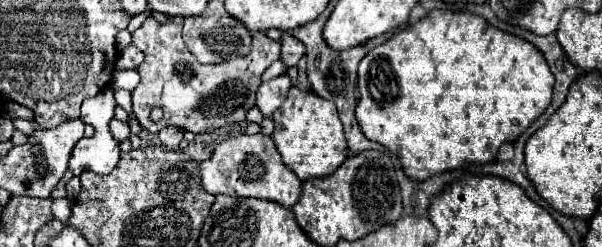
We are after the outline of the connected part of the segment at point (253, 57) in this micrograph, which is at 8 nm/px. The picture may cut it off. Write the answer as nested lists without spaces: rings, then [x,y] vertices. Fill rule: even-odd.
[[[147,17],[133,33],[133,45],[145,53],[145,61],[137,69],[141,83],[133,91],[133,111],[139,123],[151,133],[169,125],[191,133],[211,133],[223,125],[243,121],[247,111],[255,107],[255,93],[261,85],[263,71],[279,59],[281,43],[269,39],[265,33],[253,33],[247,55],[237,57],[235,61],[205,65],[185,47],[181,25],[181,17],[171,17],[167,23],[157,23],[153,17]],[[153,107],[163,109],[163,117],[157,123],[149,121],[149,111]]]

